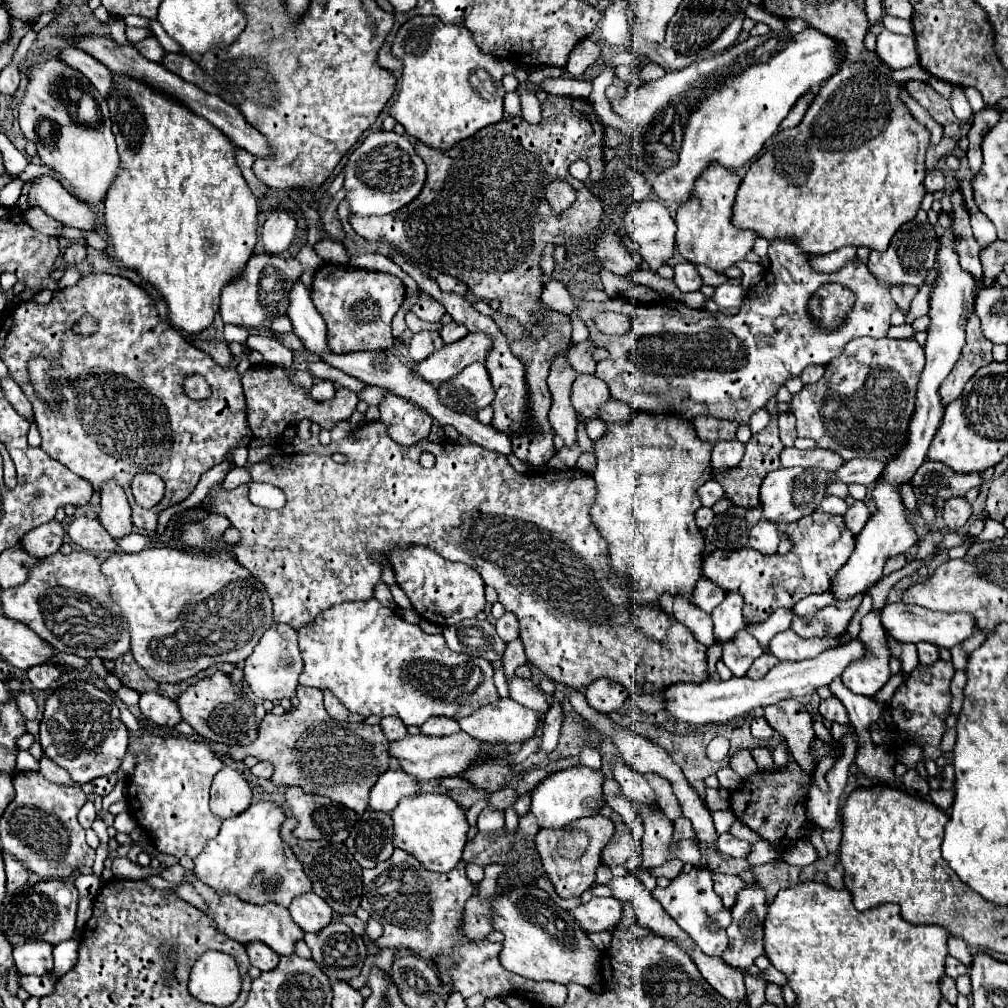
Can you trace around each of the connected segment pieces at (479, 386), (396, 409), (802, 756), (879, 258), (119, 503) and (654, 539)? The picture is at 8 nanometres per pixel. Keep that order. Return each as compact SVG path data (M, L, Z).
M471 364L461 374L439 384L439 400L459 414L471 414L489 406L495 398L485 364Z
M391 392L381 402L379 412L389 436L405 448L427 438L431 432L431 416L427 416L427 412L423 412L419 406Z
M781 700L779 704L771 704L765 708L765 718L785 740L795 756L797 764L809 774L815 772L815 762L811 756L813 728L811 714L799 700Z
M911 220L911 222L903 224L899 228L899 232L895 232L895 236L885 252L871 252L867 266L869 266L871 274L875 274L879 280L885 280L887 284L923 286L929 272L935 268L937 248L939 248L939 236L937 236L935 228L929 222Z
M107 482L101 488L101 514L99 514L99 520L101 520L103 528L113 538L123 538L123 536L133 532L131 506L127 502L125 490L115 482Z
M633 410L633 420L631 422L623 422L623 424L607 424L607 432L593 442L595 448L595 456L597 456L597 468L593 472L593 478L597 482L597 500L591 508L591 518L597 526L597 530L601 532L601 536L607 540L609 544L609 556L611 556L611 568L617 576L631 576L635 580L635 594L633 598L637 602L653 602L659 600L665 592L677 596L685 596L691 598L691 592L697 584L697 580L701 578L701 560L703 560L703 536L695 524L695 510L701 508L701 502L697 498L697 488L701 484L705 484L711 478L711 448L713 444L707 444L703 440L699 440L695 436L695 428L691 428L691 420L679 420L679 416L651 416L649 412L639 412Z

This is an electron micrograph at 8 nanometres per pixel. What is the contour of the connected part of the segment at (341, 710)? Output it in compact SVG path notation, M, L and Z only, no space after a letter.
M323 690L323 700L325 700L325 710L335 718L335 720L349 720L349 722L365 722L365 716L359 716L351 710L347 710L337 698L335 694Z

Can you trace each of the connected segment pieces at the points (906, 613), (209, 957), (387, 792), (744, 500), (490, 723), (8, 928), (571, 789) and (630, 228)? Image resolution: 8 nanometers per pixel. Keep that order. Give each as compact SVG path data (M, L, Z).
M905 602L885 604L881 610L881 624L883 624L883 630L895 640L911 642L911 644L925 640L943 648L953 648L955 644L965 642L973 634L973 628L975 628L975 620L969 614L963 614L963 612L945 614L945 612L935 612L923 606L911 606Z
M205 952L195 962L195 998L213 1006L229 1006L241 992L241 974L233 956Z
M401 768L387 770L369 794L369 810L393 812L395 804L403 800L403 796L417 796L421 792L419 780L407 776Z
M771 420L761 432L757 432L757 434L751 436L751 440L747 442L745 456L743 456L743 460L741 460L739 466L735 466L727 474L719 472L719 476L713 476L725 488L725 498L729 498L735 506L743 506L743 508L755 508L755 506L759 506L759 486L761 486L761 482L763 482L763 478L765 478L767 472L777 470L781 466L779 454L781 454L783 448L785 446L779 440L777 420Z
M501 698L499 702L483 706L457 722L469 736L479 736L479 740L493 744L523 744L539 728L537 714L511 698Z
M45 880L45 882L37 882L33 886L25 886L19 892L15 892L11 896L11 900L3 906L1 930L9 938L11 944L45 940L55 946L73 936L77 902L79 902L79 892L73 886L73 882Z
M573 766L549 774L531 792L531 812L535 814L539 828L565 828L571 820L593 816L601 810L603 802L603 772L587 766Z
M643 200L635 202L628 206L625 216L623 217L625 231L637 246L635 252L649 264L653 272L657 272L675 252L675 220L671 218L667 206L659 200Z

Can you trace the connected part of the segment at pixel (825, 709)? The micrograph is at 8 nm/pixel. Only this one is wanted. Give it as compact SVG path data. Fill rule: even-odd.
M835 696L822 700L819 712L821 715L825 716L827 720L831 720L831 722L839 722L839 724L849 722L847 712L845 712L845 706L843 706Z

